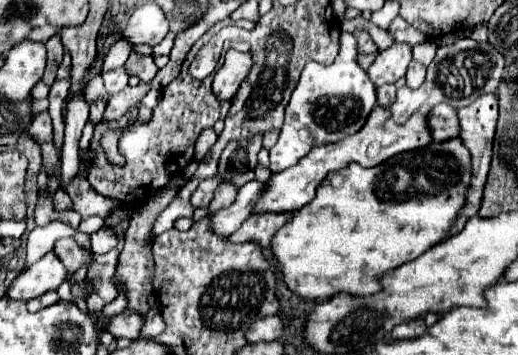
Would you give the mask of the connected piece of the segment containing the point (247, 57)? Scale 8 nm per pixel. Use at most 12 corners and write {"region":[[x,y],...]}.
{"region":[[230,49],[212,91],[232,99],[252,69],[252,53]]}

